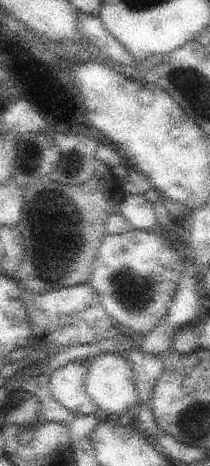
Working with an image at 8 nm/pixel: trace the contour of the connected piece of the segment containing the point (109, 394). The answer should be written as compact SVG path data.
M118 348L102 353L95 357L92 364L88 364L85 387L87 395L95 402L98 409L103 409L107 413L107 417L115 413L117 418L138 402L134 371L125 353Z

